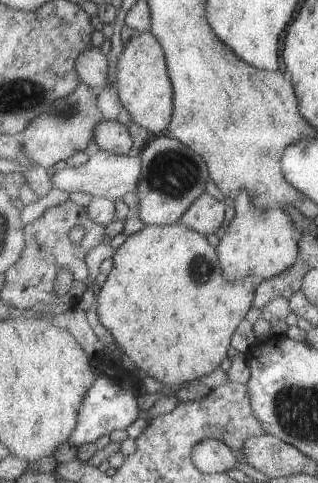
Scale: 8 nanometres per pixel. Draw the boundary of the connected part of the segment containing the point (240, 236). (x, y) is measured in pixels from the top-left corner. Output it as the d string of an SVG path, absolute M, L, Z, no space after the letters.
M246 189L240 191L234 206L235 216L217 246L223 273L228 280L234 282L244 277L267 280L277 277L296 264L302 234L296 229L294 220L286 210L259 209Z

